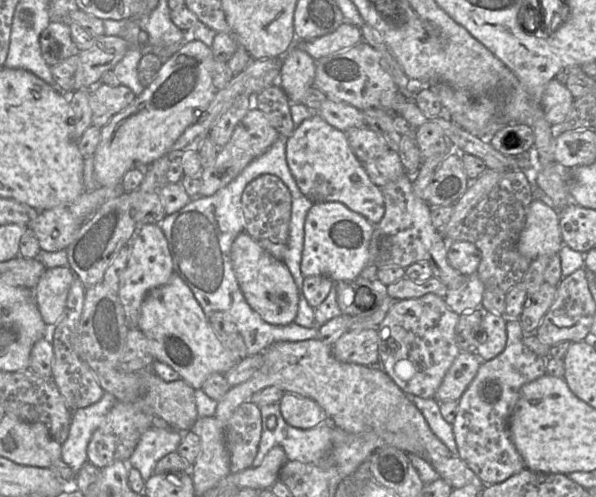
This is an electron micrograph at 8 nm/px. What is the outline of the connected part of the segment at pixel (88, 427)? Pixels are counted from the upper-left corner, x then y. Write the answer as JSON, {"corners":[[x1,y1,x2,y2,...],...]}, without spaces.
{"corners":[[104,392,98,402,72,412,69,435,61,447,61,460,74,473,77,473,88,461,87,447,90,439,117,402,113,395]]}

